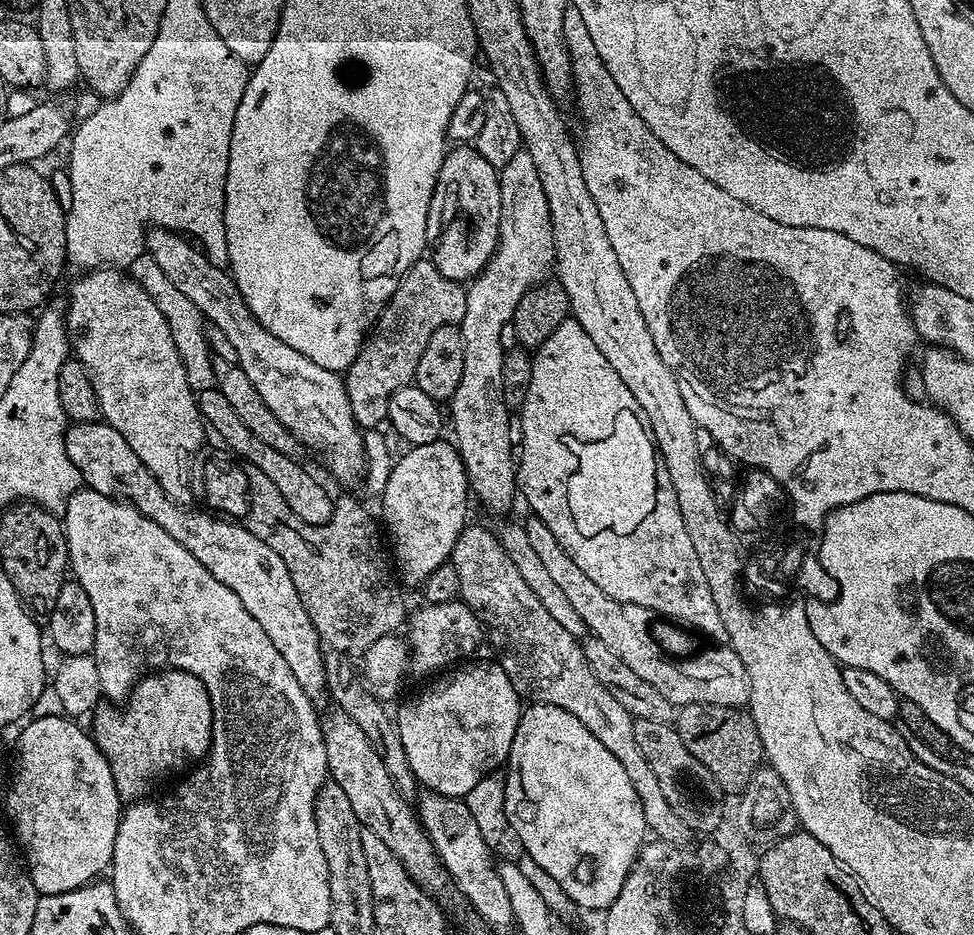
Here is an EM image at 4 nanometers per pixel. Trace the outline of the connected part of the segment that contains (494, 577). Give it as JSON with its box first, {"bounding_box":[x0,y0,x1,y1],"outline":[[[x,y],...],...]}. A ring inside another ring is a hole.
{"bounding_box":[450,523,690,845],"outline":[[[469,523],[462,534],[458,534],[458,542],[454,542],[450,562],[454,570],[458,570],[459,599],[479,614],[487,643],[496,647],[500,669],[510,677],[518,695],[525,701],[558,706],[566,710],[566,714],[574,714],[574,718],[578,718],[578,722],[582,722],[582,726],[586,726],[586,730],[622,762],[642,802],[648,832],[657,840],[683,845],[683,840],[690,836],[690,829],[674,810],[670,810],[670,802],[666,802],[662,786],[658,786],[658,777],[646,758],[642,758],[642,750],[638,750],[638,742],[634,742],[633,716],[617,702],[610,690],[606,690],[606,686],[602,686],[602,682],[598,682],[598,678],[594,678],[581,641],[563,628],[542,607],[542,602],[538,602],[534,590],[530,590],[522,574],[518,574],[510,554],[502,550],[499,535],[493,529],[491,532],[480,524]]]}

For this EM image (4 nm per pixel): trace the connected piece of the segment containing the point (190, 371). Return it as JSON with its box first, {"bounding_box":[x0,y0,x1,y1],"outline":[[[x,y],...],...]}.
{"bounding_box":[127,254,216,393],"outline":[[[141,254],[138,258],[134,258],[134,262],[128,264],[127,271],[132,279],[140,283],[142,288],[150,294],[150,298],[154,298],[155,304],[167,318],[170,334],[174,334],[174,346],[178,346],[178,358],[182,358],[182,366],[186,370],[186,378],[192,389],[199,393],[207,388],[215,388],[216,375],[212,365],[214,353],[212,345],[208,342],[204,313],[200,312],[198,306],[194,306],[194,302],[190,302],[174,287],[174,284],[159,269],[158,262],[154,262],[152,256]]]}

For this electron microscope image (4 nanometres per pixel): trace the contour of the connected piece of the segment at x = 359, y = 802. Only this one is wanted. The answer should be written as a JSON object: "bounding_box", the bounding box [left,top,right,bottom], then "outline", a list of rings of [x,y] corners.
{"bounding_box":[320,710,450,898],"outline":[[[332,710],[328,717],[325,715],[320,729],[324,735],[331,779],[338,786],[342,786],[342,790],[346,790],[346,798],[350,798],[350,806],[354,806],[354,814],[358,814],[361,825],[374,834],[378,834],[378,838],[382,838],[382,842],[386,842],[386,846],[390,846],[390,851],[398,857],[398,862],[402,862],[402,866],[406,866],[406,872],[410,874],[410,878],[414,878],[414,882],[418,882],[418,886],[423,892],[427,892],[433,898],[440,898],[440,895],[450,888],[446,866],[440,861],[440,855],[436,853],[430,838],[424,833],[424,827],[420,824],[413,805],[405,800],[401,792],[394,786],[390,774],[386,772],[382,758],[376,753],[370,742],[370,738],[366,738],[366,734],[362,734],[360,727],[345,712],[339,710]]]}

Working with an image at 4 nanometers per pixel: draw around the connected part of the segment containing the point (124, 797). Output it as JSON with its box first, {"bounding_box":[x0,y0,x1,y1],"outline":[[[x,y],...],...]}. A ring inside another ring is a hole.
{"bounding_box":[90,667,212,802],"outline":[[[173,667],[156,670],[143,677],[128,696],[126,707],[128,709],[123,712],[120,709],[123,707],[115,703],[101,703],[91,713],[90,735],[96,741],[98,750],[102,750],[106,762],[110,762],[110,772],[114,774],[121,801],[139,802],[151,797],[152,788],[158,787],[171,772],[187,773],[208,755],[212,745],[212,707],[210,694],[206,694],[206,686],[202,686],[202,682],[194,678],[194,674]]]}

